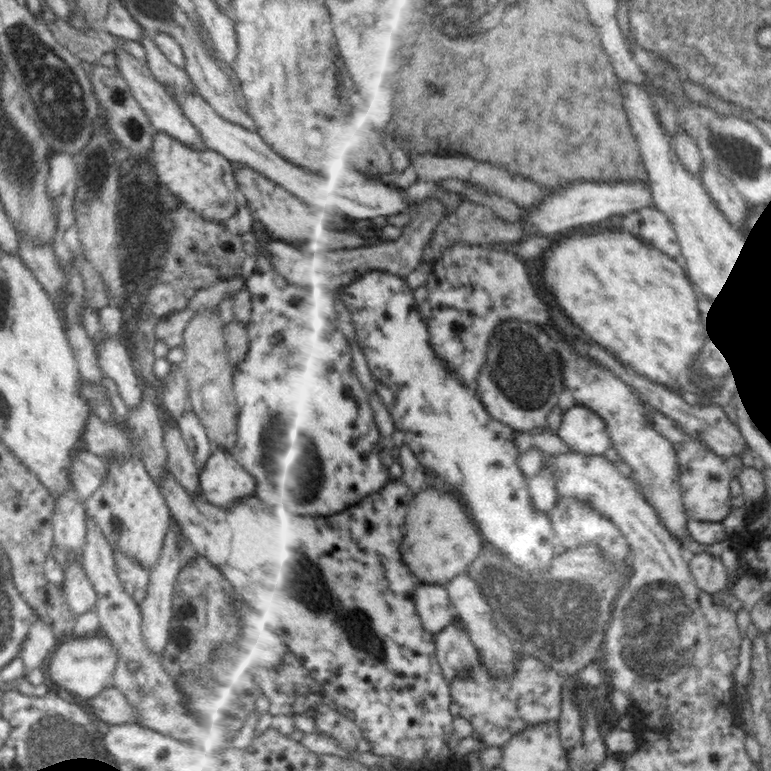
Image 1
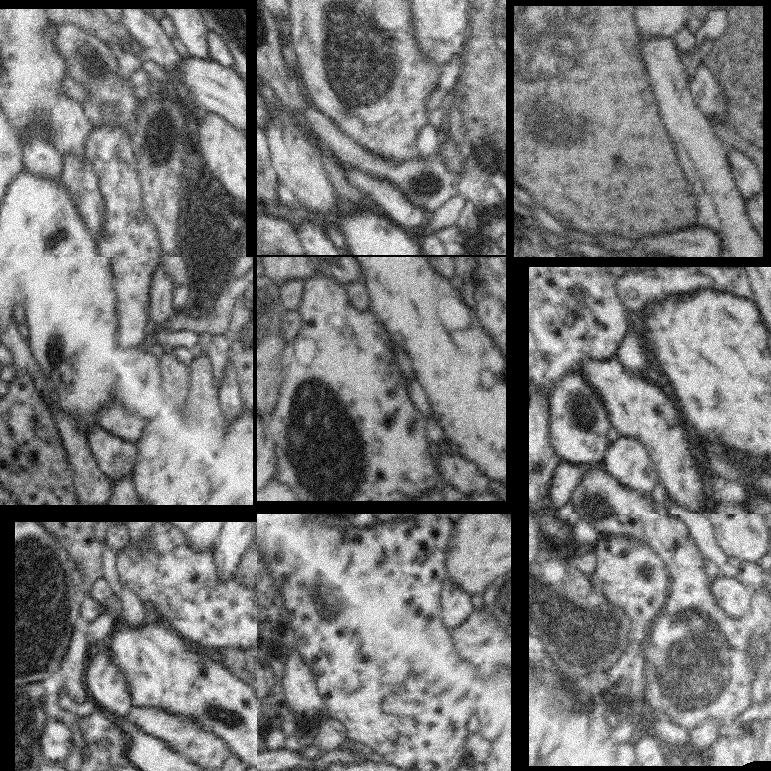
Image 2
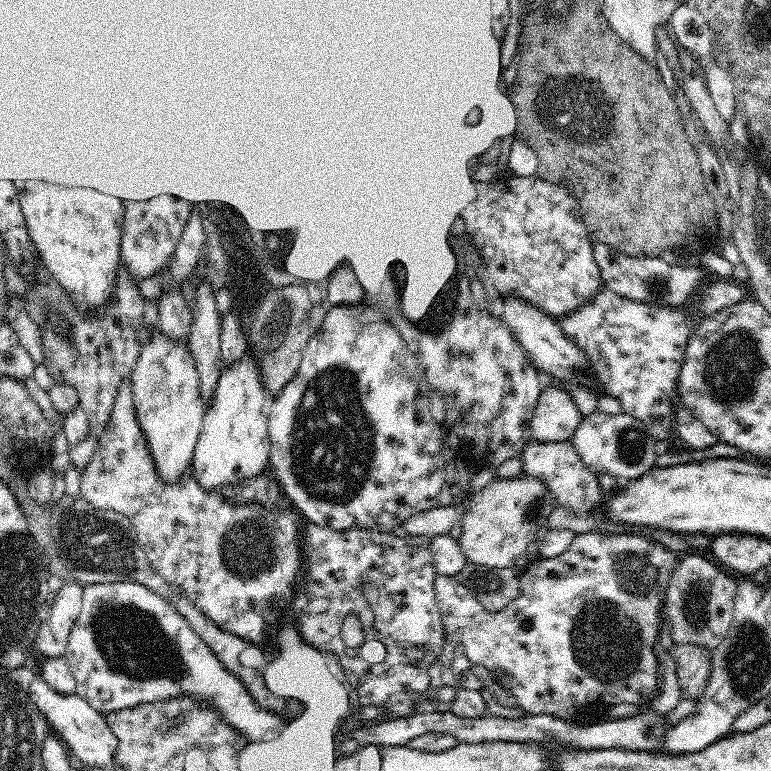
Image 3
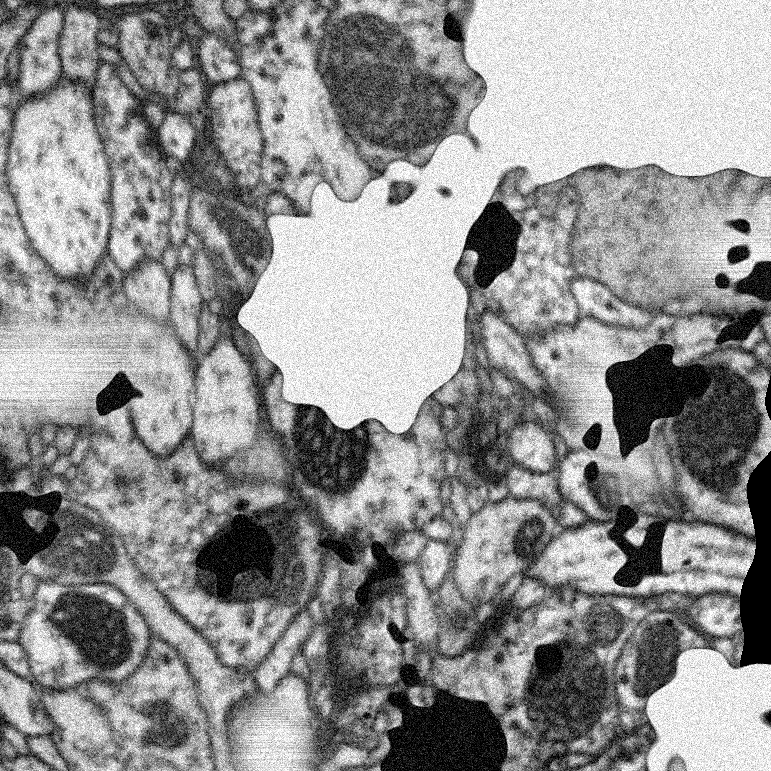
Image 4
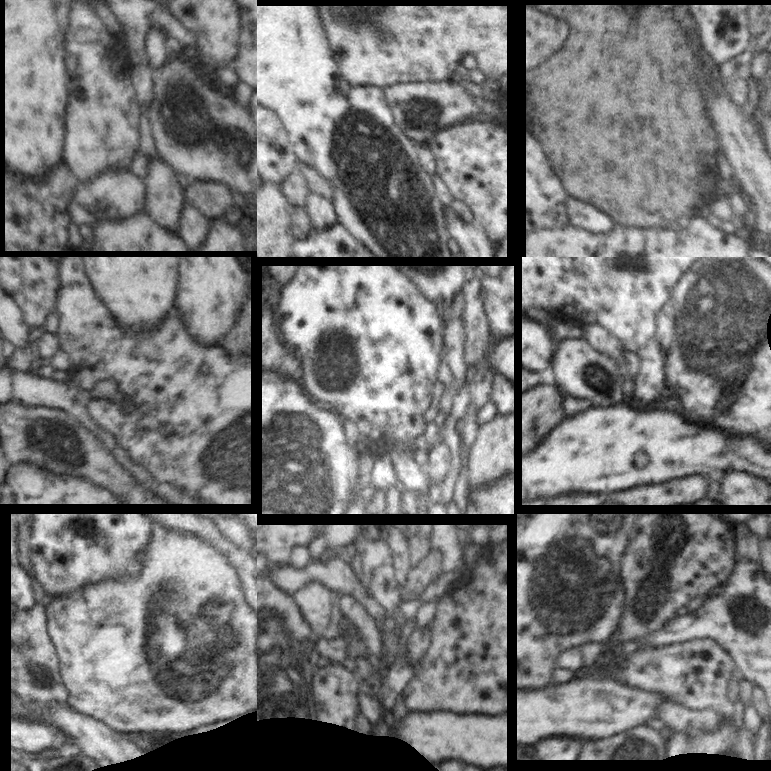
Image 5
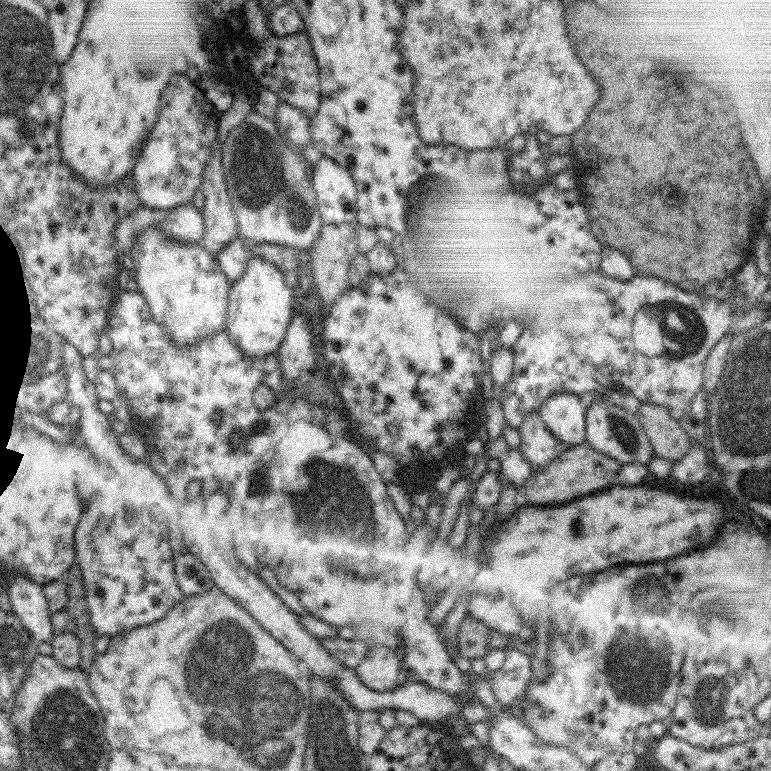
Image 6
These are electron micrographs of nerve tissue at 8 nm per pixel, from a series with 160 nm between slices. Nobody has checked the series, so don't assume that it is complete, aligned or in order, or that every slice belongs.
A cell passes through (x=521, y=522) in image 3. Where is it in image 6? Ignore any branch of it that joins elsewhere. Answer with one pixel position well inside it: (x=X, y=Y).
(x=580, y=470)

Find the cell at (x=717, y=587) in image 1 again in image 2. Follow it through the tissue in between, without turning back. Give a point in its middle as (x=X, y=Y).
(x=735, y=599)

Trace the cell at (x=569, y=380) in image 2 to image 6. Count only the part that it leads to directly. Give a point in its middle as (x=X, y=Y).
(x=565, y=415)

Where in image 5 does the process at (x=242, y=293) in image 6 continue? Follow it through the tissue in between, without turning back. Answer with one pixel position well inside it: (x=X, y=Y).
(x=213, y=287)

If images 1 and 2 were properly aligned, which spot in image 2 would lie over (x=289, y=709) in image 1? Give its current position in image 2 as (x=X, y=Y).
(x=303, y=742)

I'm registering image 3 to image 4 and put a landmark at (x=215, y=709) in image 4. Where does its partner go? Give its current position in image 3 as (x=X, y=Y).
(x=261, y=689)

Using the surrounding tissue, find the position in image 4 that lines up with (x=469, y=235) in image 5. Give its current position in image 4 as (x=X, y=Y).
(x=482, y=309)

